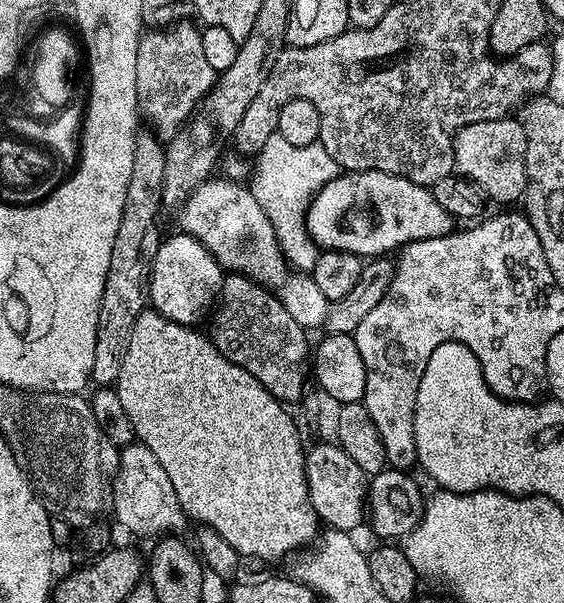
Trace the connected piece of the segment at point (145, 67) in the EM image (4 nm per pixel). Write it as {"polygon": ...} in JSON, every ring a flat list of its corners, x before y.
{"polygon":[[192,22,173,24,170,28,148,30,141,35,138,46,138,70,136,71,136,102,139,111,152,123,160,138,171,138,192,119,192,113,201,107,208,91,216,85,218,73,202,51,201,29]]}

